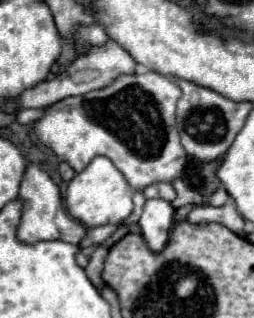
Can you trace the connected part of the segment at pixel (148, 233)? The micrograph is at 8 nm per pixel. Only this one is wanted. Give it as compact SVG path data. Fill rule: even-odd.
M164 199L146 201L138 225L142 229L144 241L152 251L160 251L168 243L168 233L172 229L172 215L174 207L168 201Z

